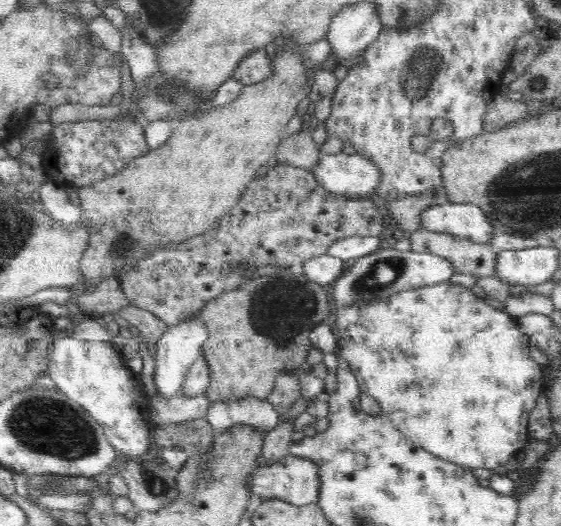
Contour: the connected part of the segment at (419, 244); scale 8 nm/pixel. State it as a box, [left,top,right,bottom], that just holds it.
[411,227,497,276]

